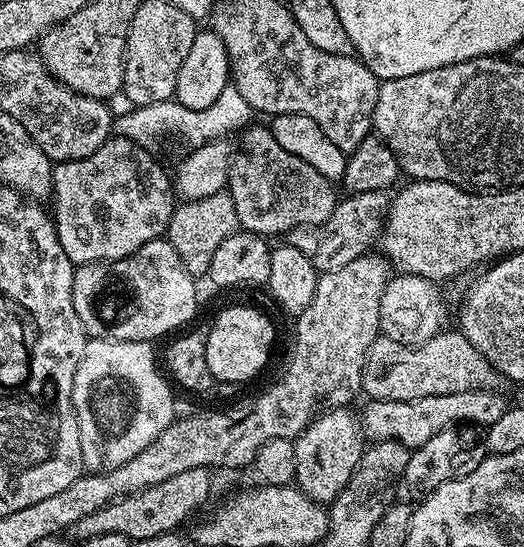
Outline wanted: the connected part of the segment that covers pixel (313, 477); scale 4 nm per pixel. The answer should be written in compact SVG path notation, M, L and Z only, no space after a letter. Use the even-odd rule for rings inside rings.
M332 405L321 410L308 428L294 440L295 486L316 503L331 505L340 496L342 489L346 489L364 455L366 436L359 418L355 414L352 416L348 409L344 405Z

